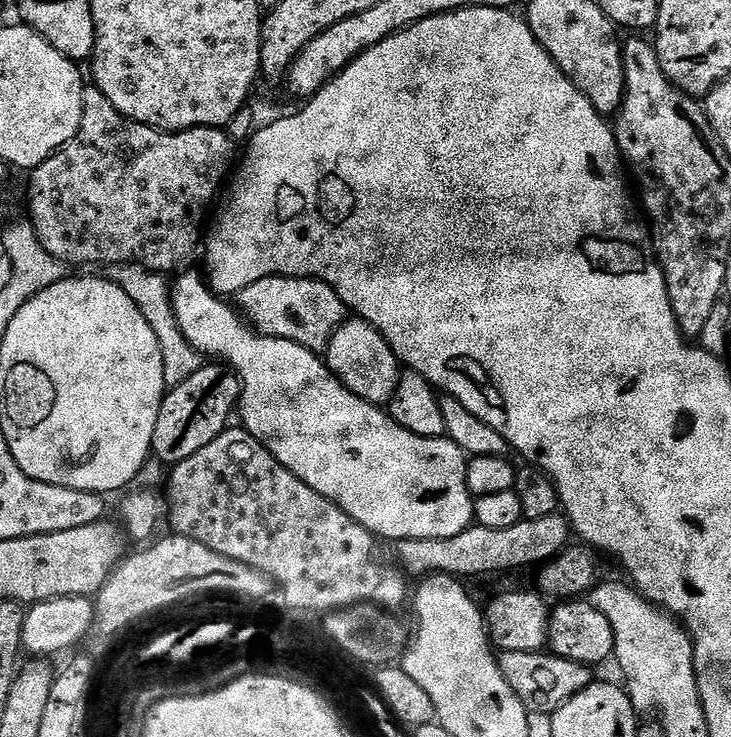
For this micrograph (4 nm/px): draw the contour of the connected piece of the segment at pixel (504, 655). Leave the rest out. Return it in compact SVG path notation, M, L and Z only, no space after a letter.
M547 651L500 652L498 659L506 682L510 682L510 690L518 694L518 698L529 713L536 715L537 712L544 718L551 717L563 704L570 702L574 694L586 690L594 680L593 669L589 665L551 655Z

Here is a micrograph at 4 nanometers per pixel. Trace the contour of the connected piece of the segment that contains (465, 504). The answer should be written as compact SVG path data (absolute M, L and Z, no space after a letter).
M187 272L180 274L185 274L185 276L177 275L175 277L175 279L177 278L176 284L174 280L174 287L172 288L172 305L174 306L174 314L178 318L178 326L182 330L182 334L186 334L186 340L190 342L190 346L194 346L205 357L215 358L217 361L229 365L232 371L240 377L241 390L238 416L244 419L241 420L243 427L247 428L248 433L254 438L258 438L258 442L262 442L267 446L270 454L274 454L274 458L278 458L278 462L282 462L282 466L286 466L286 470L290 470L298 478L302 478L302 482L306 482L306 486L318 490L318 494L333 500L339 508L346 510L346 514L350 514L359 524L366 526L366 530L370 530L373 536L383 538L385 541L388 539L389 542L409 540L410 538L438 538L442 535L440 512L460 512L463 508L471 509L473 507L474 497L469 492L468 483L466 482L469 457L453 440L444 436L410 434L410 430L398 426L398 422L394 422L383 407L366 402L362 398L358 398L358 394L351 392L337 376L332 374L327 363L317 353L310 351L310 349L298 342L260 335L233 305L233 309L228 305L231 303L227 299L217 296L212 291L203 275L195 276L194 273Z

